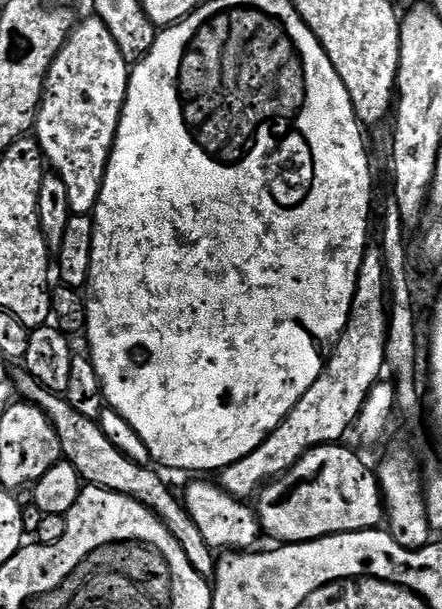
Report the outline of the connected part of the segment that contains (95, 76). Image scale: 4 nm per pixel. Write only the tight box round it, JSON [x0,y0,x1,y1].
[33,17,131,215]

